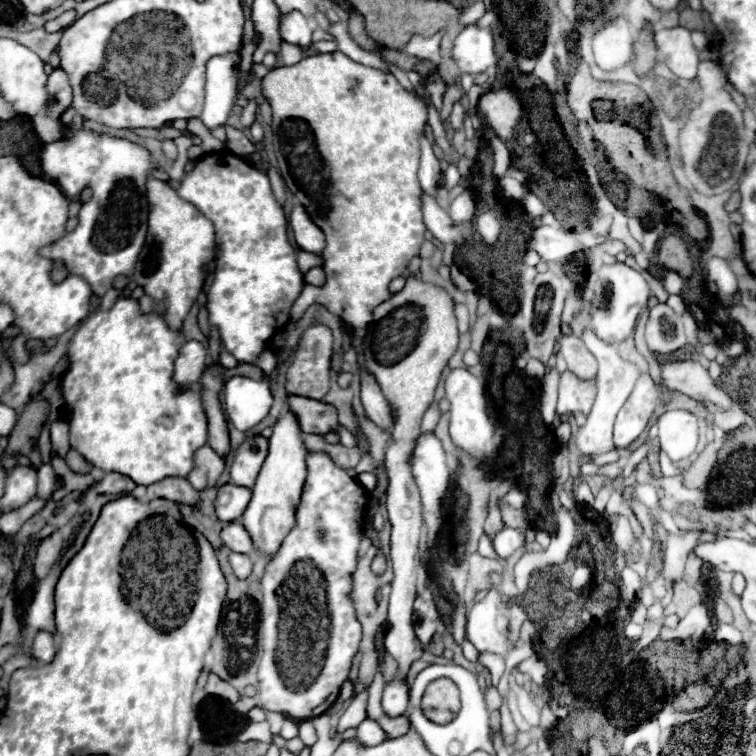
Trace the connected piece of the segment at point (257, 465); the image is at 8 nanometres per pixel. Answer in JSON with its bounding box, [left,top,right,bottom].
[230,436,268,488]

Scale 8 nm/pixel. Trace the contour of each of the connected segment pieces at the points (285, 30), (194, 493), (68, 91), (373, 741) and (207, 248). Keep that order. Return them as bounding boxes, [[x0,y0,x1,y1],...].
[[282,12,312,48],[146,478,200,506],[48,68,72,120],[356,718,386,746],[134,178,216,328]]

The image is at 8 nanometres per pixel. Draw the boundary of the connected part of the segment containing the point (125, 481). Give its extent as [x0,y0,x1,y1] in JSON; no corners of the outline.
[90,472,136,494]

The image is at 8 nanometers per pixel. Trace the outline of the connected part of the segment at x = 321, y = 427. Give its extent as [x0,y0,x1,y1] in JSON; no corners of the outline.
[290,396,338,434]

